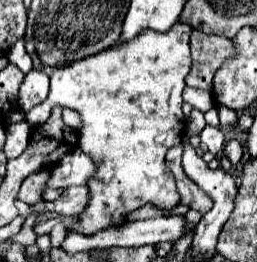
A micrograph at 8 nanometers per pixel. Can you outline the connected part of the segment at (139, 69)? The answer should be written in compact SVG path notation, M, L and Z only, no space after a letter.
M177 21L169 31L141 31L133 43L125 43L125 47L109 47L109 51L101 51L101 55L87 57L77 61L69 67L55 69L51 75L51 91L49 97L35 109L25 115L25 121L31 129L48 120L54 106L71 107L81 113L83 131L79 137L79 147L93 157L97 163L97 173L89 181L91 199L87 209L79 215L79 225L73 231L79 233L97 233L109 225L123 223L123 215L131 213L133 209L143 207L145 203L153 203L161 209L173 209L179 203L179 195L175 189L175 179L167 173L165 167L165 153L181 143L181 135L185 133L185 117L181 113L181 93L185 89L185 77L191 71L191 51L189 51L189 37L193 27L189 23Z

